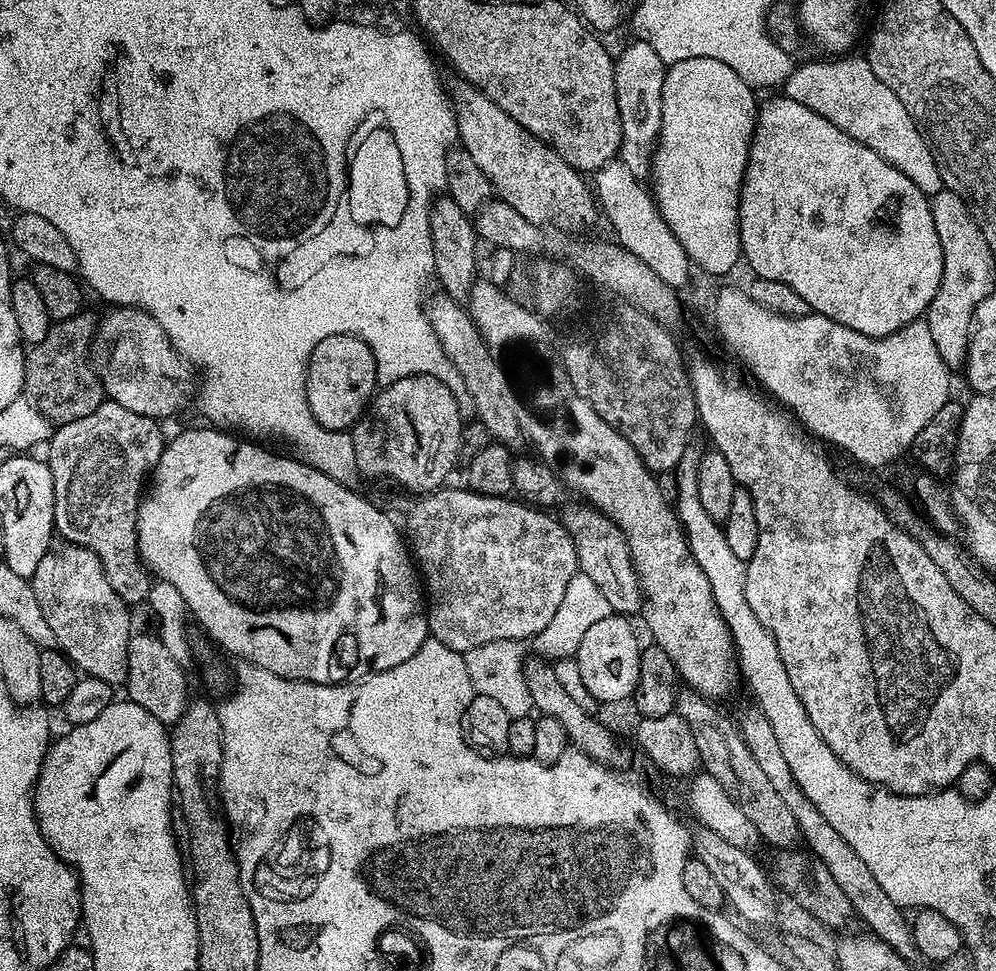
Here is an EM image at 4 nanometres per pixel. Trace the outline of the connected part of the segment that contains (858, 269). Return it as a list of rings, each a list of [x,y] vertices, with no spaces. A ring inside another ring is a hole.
[[[783,94],[770,97],[765,104],[763,101],[756,114],[756,129],[752,135],[744,181],[740,187],[740,250],[746,264],[748,260],[757,277],[786,282],[790,290],[806,298],[809,309],[815,315],[830,318],[842,326],[850,326],[850,330],[858,330],[858,334],[867,336],[889,336],[902,330],[902,326],[921,319],[927,313],[934,294],[938,294],[944,269],[942,242],[938,242],[938,230],[934,230],[929,197],[925,196],[922,190],[918,190],[918,186],[914,186],[914,182],[910,182],[910,178],[906,178],[902,170],[894,170],[890,162],[874,154],[874,150],[850,138],[850,134],[838,130],[834,122],[826,122],[822,114],[806,110],[802,102],[794,102]]]

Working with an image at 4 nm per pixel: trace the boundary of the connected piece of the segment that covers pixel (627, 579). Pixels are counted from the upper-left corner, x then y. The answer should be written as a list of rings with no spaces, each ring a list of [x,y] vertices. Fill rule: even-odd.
[[[585,503],[572,504],[562,515],[564,528],[574,542],[574,550],[578,554],[578,569],[591,578],[606,602],[610,602],[613,613],[631,617],[632,612],[639,613],[644,606],[644,591],[640,588],[640,579],[636,573],[634,562],[630,558],[630,546],[626,542],[626,534],[609,516]]]

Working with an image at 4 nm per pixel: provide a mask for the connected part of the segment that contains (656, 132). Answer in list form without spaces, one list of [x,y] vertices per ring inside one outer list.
[[[633,39],[621,50],[614,60],[614,90],[618,100],[618,118],[622,128],[622,140],[618,159],[621,164],[638,178],[644,178],[652,171],[652,153],[660,138],[662,124],[662,86],[666,66],[658,58],[658,50],[650,42]]]

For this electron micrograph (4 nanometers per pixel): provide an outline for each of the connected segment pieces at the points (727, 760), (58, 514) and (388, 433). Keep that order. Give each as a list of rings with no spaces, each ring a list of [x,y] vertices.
[[[687,686],[681,687],[676,693],[675,715],[680,716],[682,722],[690,726],[690,734],[694,734],[694,746],[698,746],[703,771],[716,779],[722,790],[726,790],[734,806],[746,814],[750,826],[754,826],[765,845],[768,843],[773,850],[795,849],[802,840],[798,818],[794,818],[786,801],[774,791],[774,785],[766,779],[766,774],[750,754],[746,742],[740,737],[737,721],[719,712],[712,704],[715,703],[711,699]]]
[[[105,402],[98,406],[98,410],[94,410],[94,414],[78,418],[78,422],[59,425],[46,444],[46,459],[54,478],[56,532],[64,535],[61,537],[67,543],[88,548],[94,553],[98,562],[102,562],[106,582],[114,586],[114,594],[118,594],[118,598],[122,598],[129,606],[143,605],[154,583],[140,557],[136,527],[146,481],[151,477],[166,443],[166,436],[160,433],[160,427],[157,421],[142,414],[134,414],[134,410],[126,410],[126,406]]]
[[[407,376],[398,382],[381,387],[373,395],[365,413],[351,429],[350,450],[356,459],[356,467],[368,476],[381,476],[393,480],[415,494],[435,492],[457,467],[459,458],[459,438],[462,417],[454,394],[438,378],[433,376]]]

